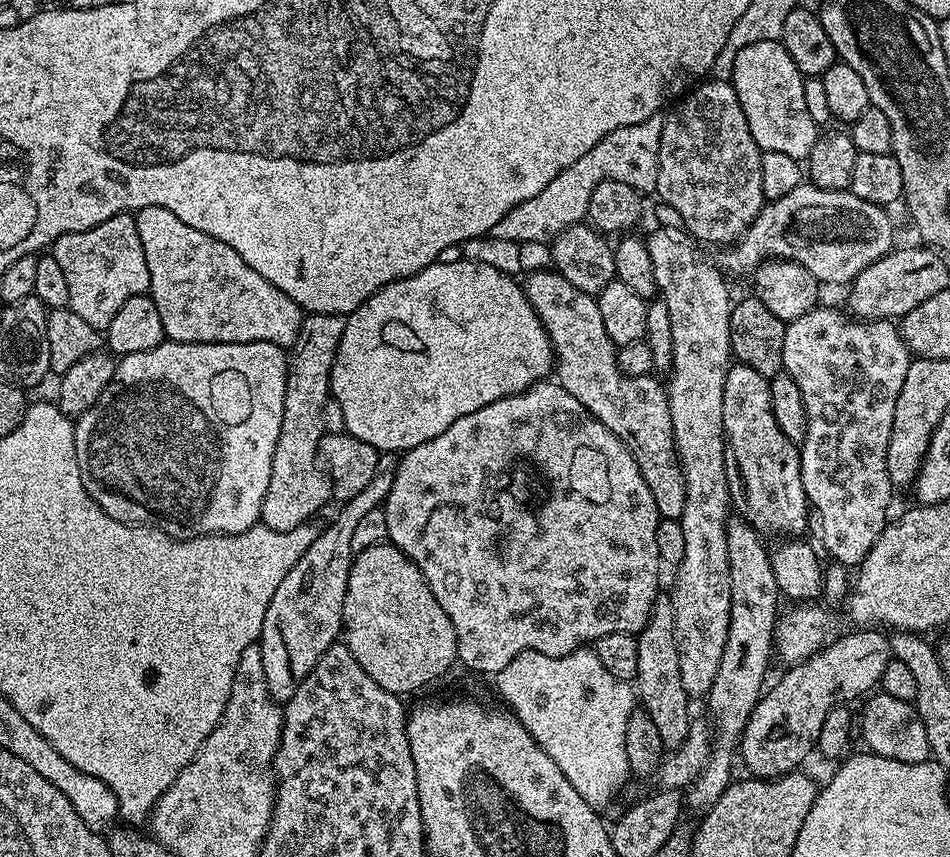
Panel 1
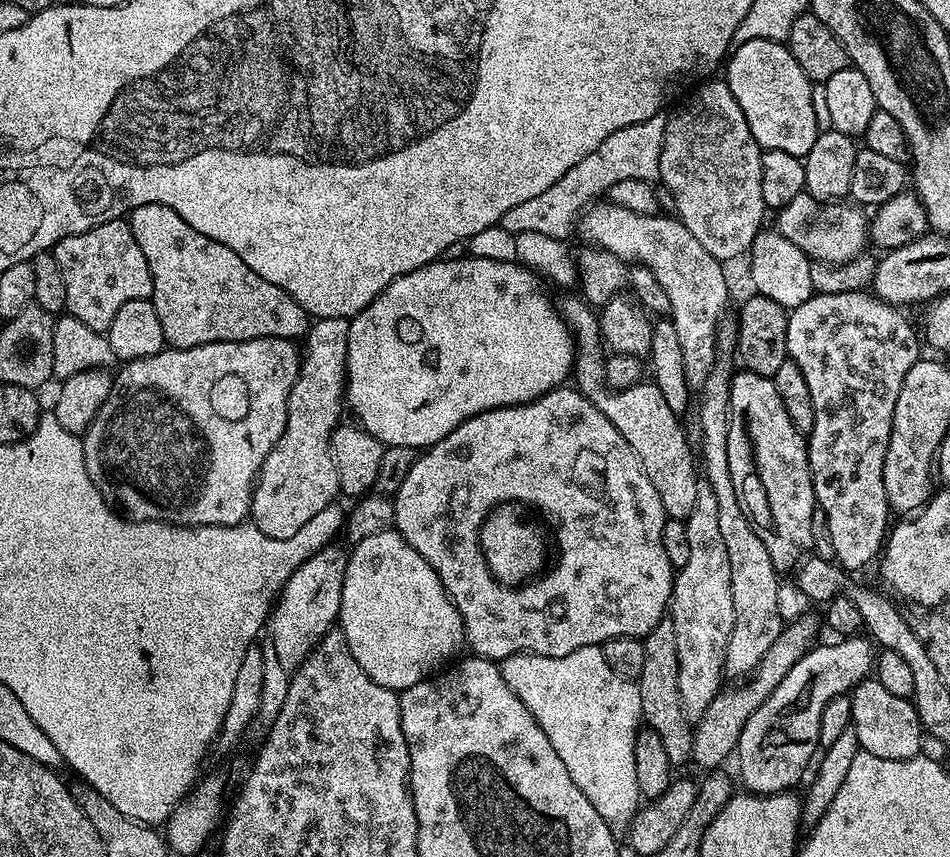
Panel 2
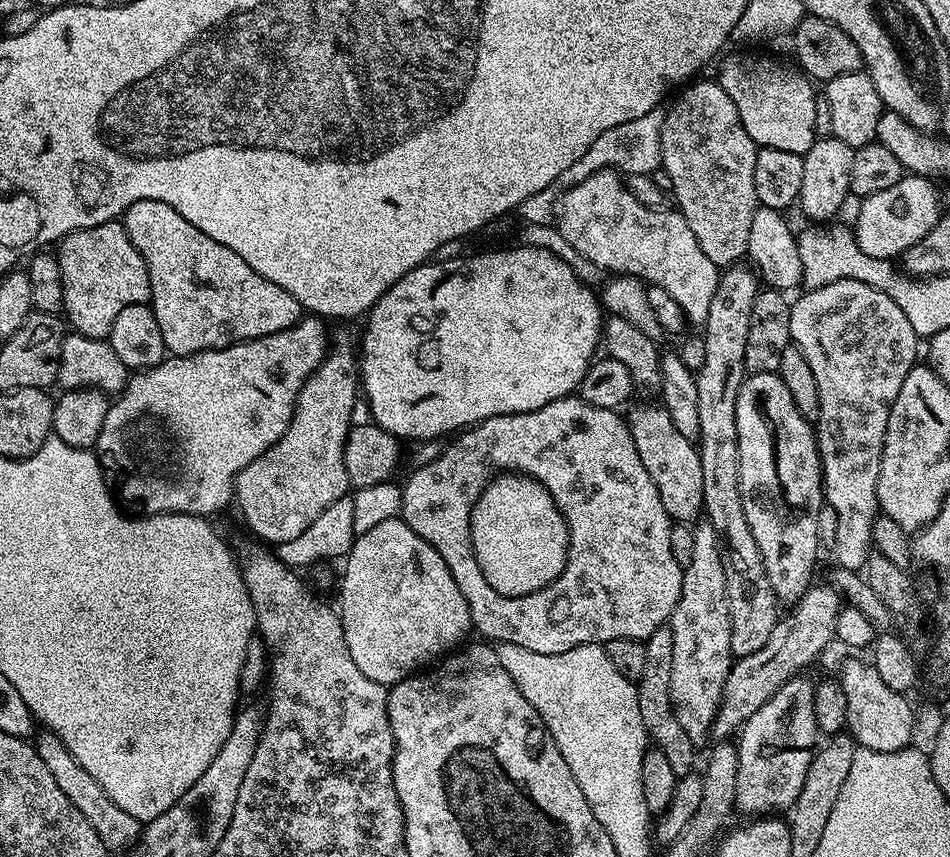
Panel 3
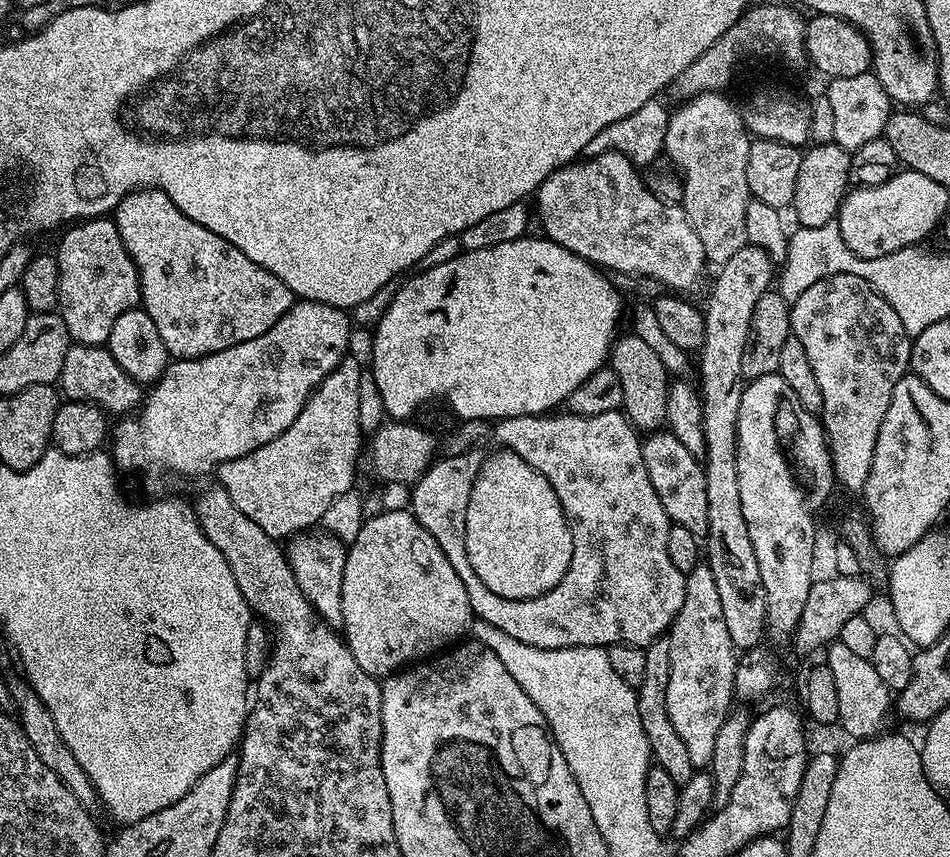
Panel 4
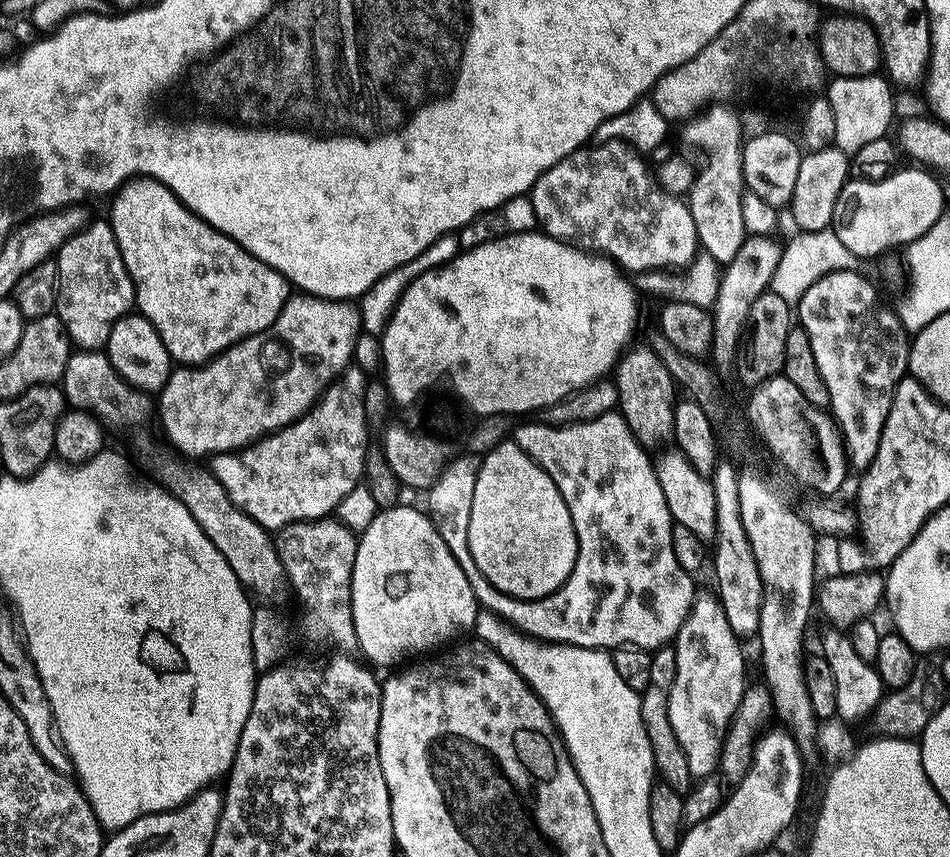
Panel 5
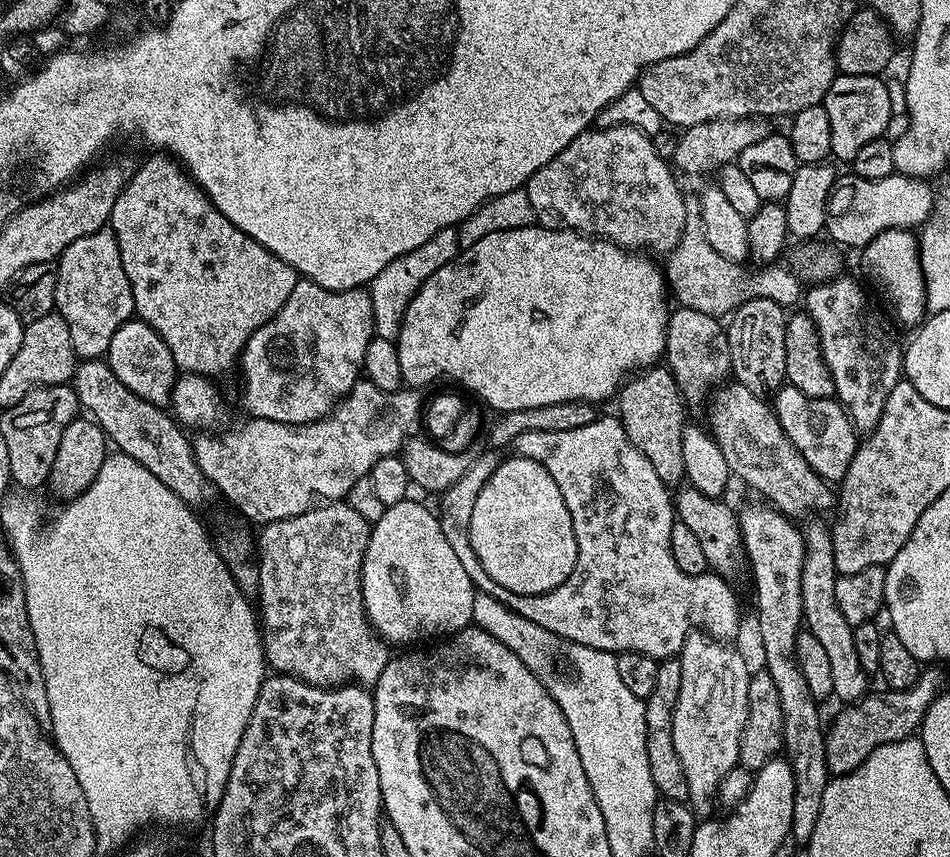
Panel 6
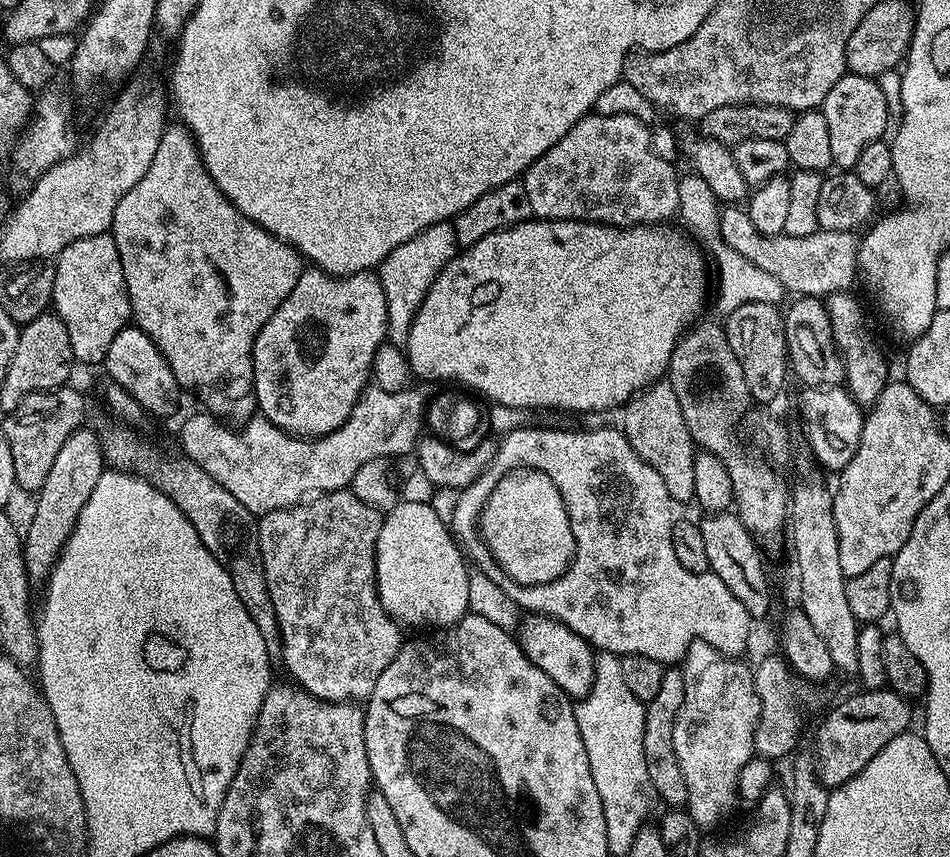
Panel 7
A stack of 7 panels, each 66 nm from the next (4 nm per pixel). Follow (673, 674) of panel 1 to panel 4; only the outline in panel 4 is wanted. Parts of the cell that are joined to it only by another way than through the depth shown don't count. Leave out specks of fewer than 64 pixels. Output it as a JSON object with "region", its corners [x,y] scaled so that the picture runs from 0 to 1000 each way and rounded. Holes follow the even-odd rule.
{"region":[[[696,744],[678,756],[680,763],[680,791],[676,791],[669,809],[672,819],[672,838],[676,838],[676,852],[680,852],[680,866],[689,895],[701,898],[712,916],[726,912],[731,900],[726,889],[726,880],[722,880],[722,870],[718,870],[718,861],[714,861],[714,852],[709,852],[709,842],[705,842],[705,833],[701,824],[701,800],[705,791],[705,754],[702,746]]]}

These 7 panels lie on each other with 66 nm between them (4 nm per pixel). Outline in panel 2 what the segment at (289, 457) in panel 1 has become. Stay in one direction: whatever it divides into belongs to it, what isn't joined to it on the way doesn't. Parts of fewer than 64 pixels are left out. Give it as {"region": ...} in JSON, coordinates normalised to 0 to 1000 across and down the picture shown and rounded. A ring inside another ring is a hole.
{"region":[[[365,369],[333,371],[322,389],[324,411],[322,406],[316,435],[305,455],[301,497],[284,530],[280,530],[265,572],[264,610],[284,628],[300,630],[305,623],[314,623],[331,600],[343,595],[359,578],[349,533],[349,504],[359,494],[358,475],[364,471],[366,376]]]}

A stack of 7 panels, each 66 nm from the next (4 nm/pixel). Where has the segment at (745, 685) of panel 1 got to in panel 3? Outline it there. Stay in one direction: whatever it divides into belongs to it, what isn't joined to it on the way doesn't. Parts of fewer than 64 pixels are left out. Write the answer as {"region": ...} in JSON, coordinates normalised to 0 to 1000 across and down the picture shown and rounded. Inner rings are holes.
{"region":[[[771,310],[759,321],[756,338],[752,338],[752,348],[747,351],[747,366],[739,375],[739,396],[741,398],[741,417],[739,427],[732,431],[735,446],[735,526],[739,539],[739,576],[741,578],[740,601],[744,610],[752,614],[758,629],[758,650],[762,666],[762,687],[766,699],[768,716],[768,754],[772,767],[788,765],[794,758],[802,758],[806,754],[806,744],[811,744],[811,735],[815,735],[819,722],[819,701],[813,691],[811,677],[806,674],[806,665],[802,660],[802,646],[798,642],[798,632],[794,632],[794,623],[789,623],[789,614],[785,609],[785,600],[781,595],[781,581],[777,567],[777,518],[775,516],[775,470],[777,455],[783,447],[785,431],[785,390],[789,387],[789,366],[794,357],[794,348],[798,340],[798,323],[791,312]]]}

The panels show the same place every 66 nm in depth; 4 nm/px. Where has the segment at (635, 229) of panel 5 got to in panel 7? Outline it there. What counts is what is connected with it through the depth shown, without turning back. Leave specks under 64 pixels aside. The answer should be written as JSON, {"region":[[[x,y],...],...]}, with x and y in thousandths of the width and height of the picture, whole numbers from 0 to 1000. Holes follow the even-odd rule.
{"region":[[[620,133],[614,135],[613,139],[598,153],[595,159],[587,166],[583,166],[583,170],[579,170],[579,175],[575,175],[575,180],[571,180],[571,184],[562,188],[557,196],[552,200],[549,214],[553,219],[553,230],[557,232],[560,242],[560,252],[571,257],[613,257],[618,253],[625,261],[642,261],[646,266],[663,266],[666,264],[686,264],[692,259],[699,259],[702,252],[712,252],[716,237],[714,236],[714,212],[716,205],[712,201],[713,193],[706,187],[698,187],[686,173],[683,151],[680,148],[679,141],[673,140],[669,135],[663,133],[642,133],[634,135],[631,133]]]}

